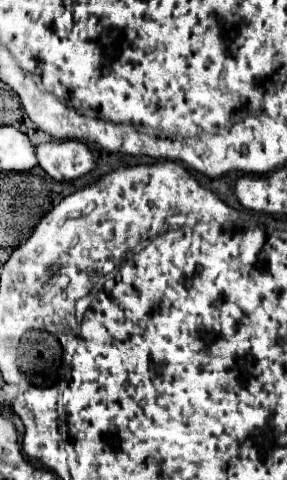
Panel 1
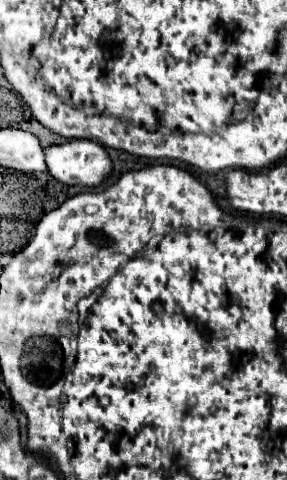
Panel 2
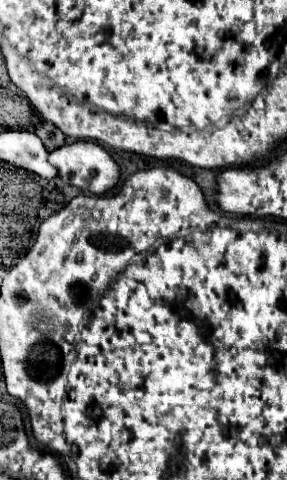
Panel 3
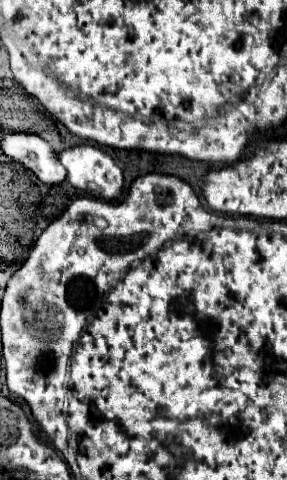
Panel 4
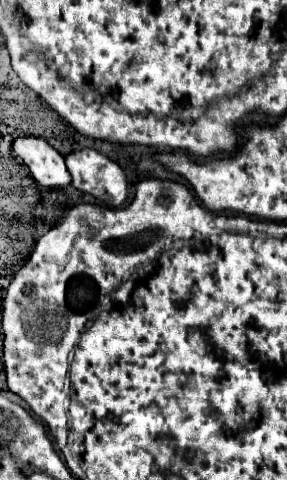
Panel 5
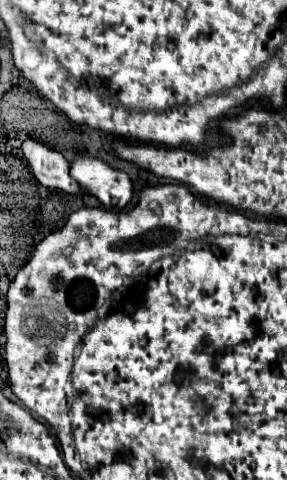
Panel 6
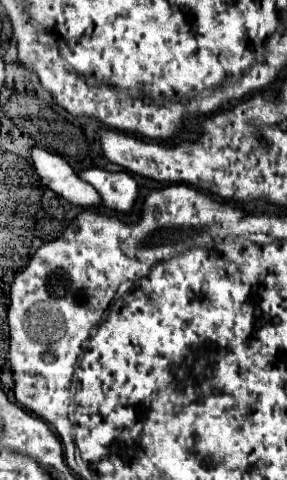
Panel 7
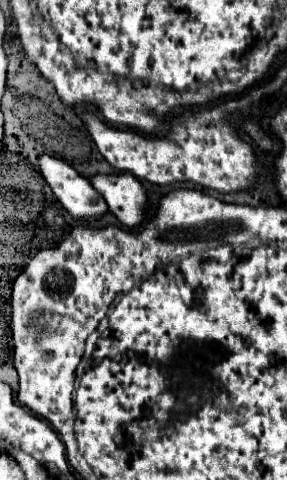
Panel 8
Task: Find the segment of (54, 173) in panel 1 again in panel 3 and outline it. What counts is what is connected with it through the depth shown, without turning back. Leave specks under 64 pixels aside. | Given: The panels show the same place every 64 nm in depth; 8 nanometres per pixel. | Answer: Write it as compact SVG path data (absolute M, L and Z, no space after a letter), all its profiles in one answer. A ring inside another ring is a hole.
M80 140L80 142L74 142L74 144L64 144L64 146L56 148L56 150L52 150L48 154L48 160L58 170L58 178L64 184L78 186L78 188L88 190L92 194L104 194L106 190L116 186L116 182L120 178L118 164L112 160L112 156L100 144L90 142L90 140Z

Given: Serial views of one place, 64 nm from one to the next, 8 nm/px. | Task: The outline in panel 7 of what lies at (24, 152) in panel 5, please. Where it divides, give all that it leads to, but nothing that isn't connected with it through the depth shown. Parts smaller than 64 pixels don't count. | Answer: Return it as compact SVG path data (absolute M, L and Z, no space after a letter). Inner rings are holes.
M30 148L30 156L34 162L34 170L40 176L42 184L52 188L56 194L64 196L74 206L98 206L98 192L84 180L76 176L72 166L60 156L46 148Z

